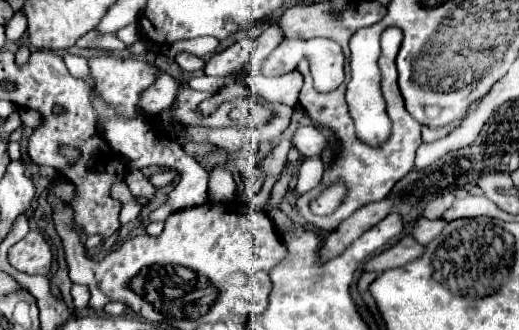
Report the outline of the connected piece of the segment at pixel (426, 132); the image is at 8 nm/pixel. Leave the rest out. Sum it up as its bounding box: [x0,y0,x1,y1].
[423,122,461,142]

